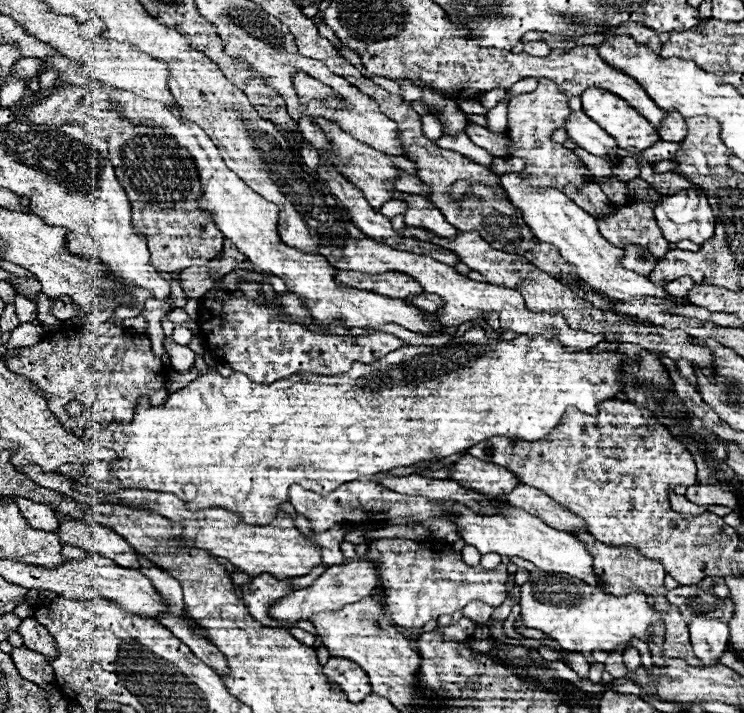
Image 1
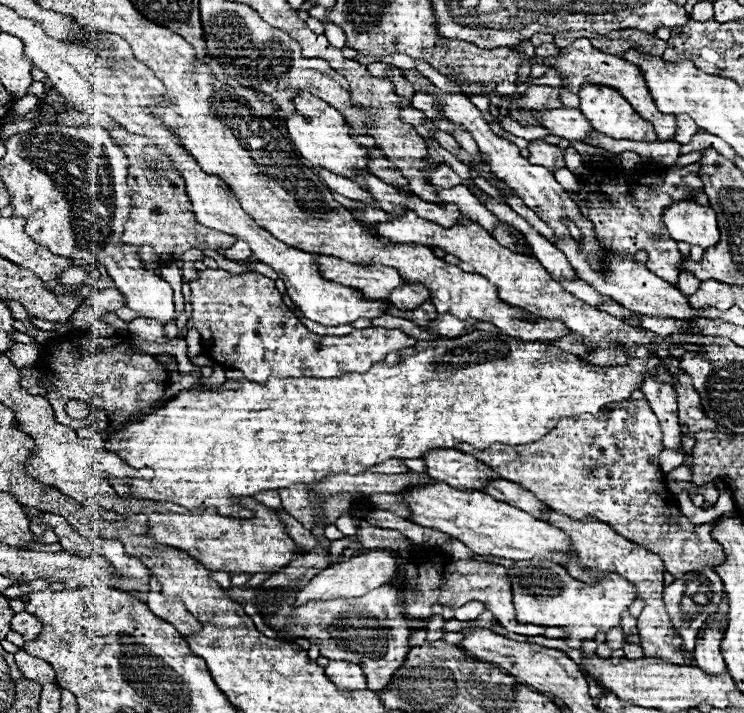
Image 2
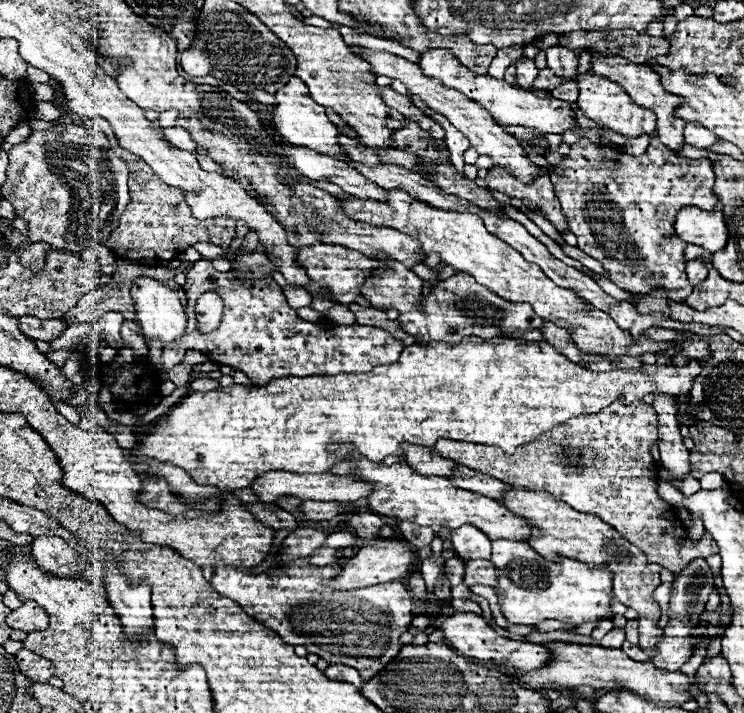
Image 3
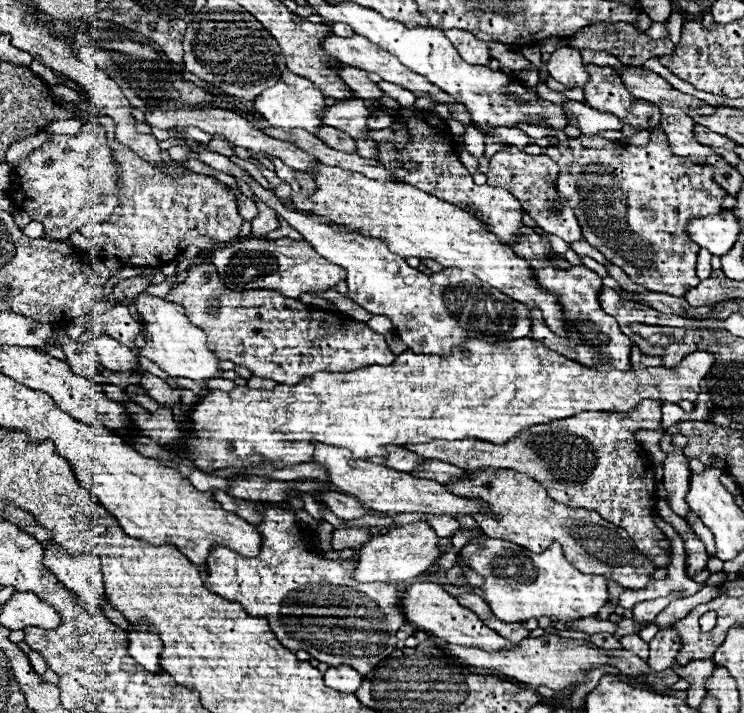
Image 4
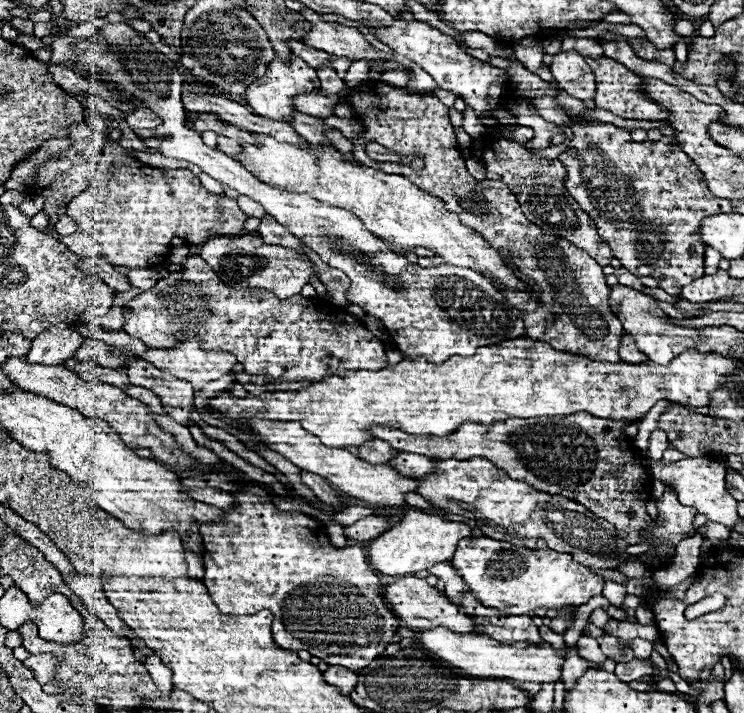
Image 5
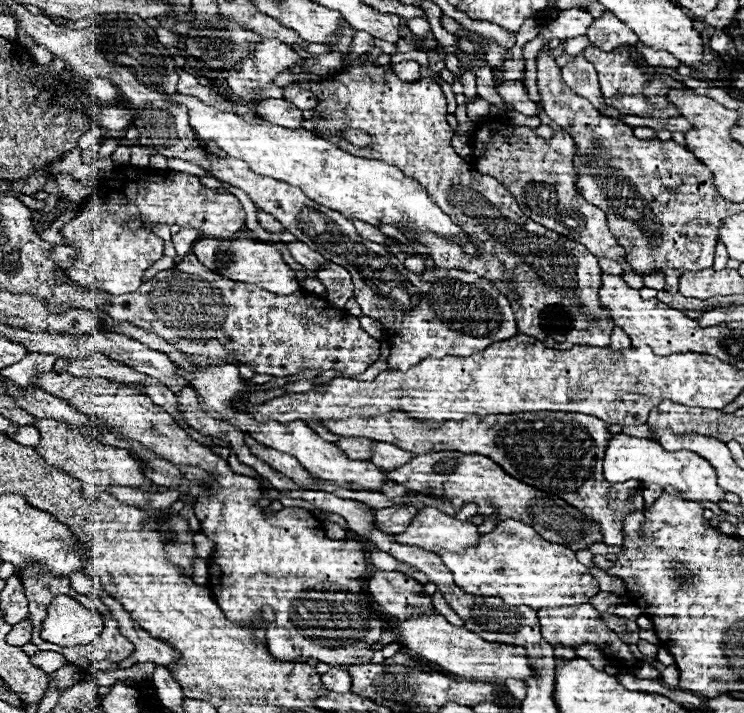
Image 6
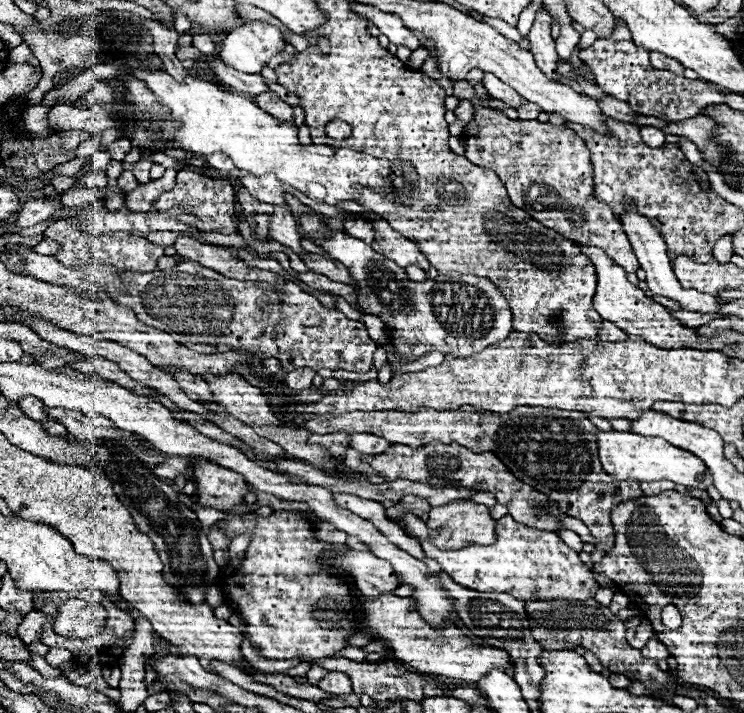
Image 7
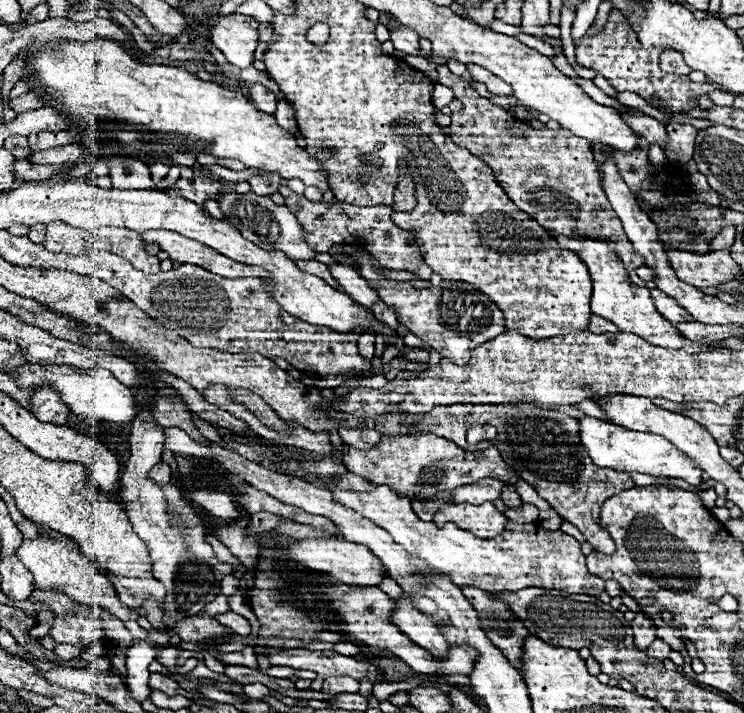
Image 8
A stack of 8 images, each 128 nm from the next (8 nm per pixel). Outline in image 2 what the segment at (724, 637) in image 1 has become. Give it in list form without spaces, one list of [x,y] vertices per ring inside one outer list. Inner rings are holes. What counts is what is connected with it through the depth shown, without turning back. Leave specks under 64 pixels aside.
[[[722,598],[722,604],[719,604],[718,614],[710,624],[704,624],[696,636],[696,648],[694,648],[694,660],[696,666],[700,666],[704,672],[708,674],[720,674],[726,670],[724,658],[720,654],[720,640],[722,630],[720,630],[720,622],[728,612],[728,604],[726,598]]]

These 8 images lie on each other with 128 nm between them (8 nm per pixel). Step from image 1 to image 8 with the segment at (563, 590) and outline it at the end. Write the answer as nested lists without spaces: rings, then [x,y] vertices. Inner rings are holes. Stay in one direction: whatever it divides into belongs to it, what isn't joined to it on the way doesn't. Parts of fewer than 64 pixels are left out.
[[[380,484],[372,492],[344,492],[330,488],[336,502],[360,512],[362,516],[376,522],[380,528],[392,534],[396,544],[400,544],[410,556],[426,560],[432,568],[450,576],[456,586],[476,586],[486,592],[518,592],[520,588],[546,588],[564,590],[568,594],[588,594],[598,596],[604,590],[604,580],[592,576],[586,570],[586,558],[580,552],[580,542],[562,530],[544,530],[536,524],[516,524],[506,522],[506,530],[492,538],[482,540],[456,528],[454,524],[444,524],[438,528],[434,522],[420,520],[408,498],[398,496],[392,488]]]

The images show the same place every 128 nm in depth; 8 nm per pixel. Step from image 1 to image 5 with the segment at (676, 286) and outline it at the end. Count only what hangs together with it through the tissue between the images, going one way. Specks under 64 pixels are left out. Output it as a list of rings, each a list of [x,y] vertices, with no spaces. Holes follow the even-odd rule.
[[[706,248],[706,254],[704,254],[704,274],[712,274],[718,270],[718,262],[722,260],[722,256],[712,250],[712,248]]]

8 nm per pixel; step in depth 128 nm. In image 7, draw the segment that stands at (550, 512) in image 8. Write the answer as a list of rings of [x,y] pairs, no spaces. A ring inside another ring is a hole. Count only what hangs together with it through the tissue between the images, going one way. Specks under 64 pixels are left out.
[[[562,529],[559,532],[561,539],[576,552],[580,553],[583,551],[583,545],[580,537],[571,530]]]

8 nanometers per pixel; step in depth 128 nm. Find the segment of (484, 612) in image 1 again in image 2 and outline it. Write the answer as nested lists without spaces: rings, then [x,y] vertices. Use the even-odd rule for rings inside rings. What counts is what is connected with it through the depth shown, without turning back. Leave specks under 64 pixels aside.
[[[468,602],[468,604],[464,604],[462,608],[458,608],[458,610],[454,612],[454,616],[456,616],[456,620],[462,620],[462,622],[466,622],[466,620],[476,620],[485,609],[485,605],[481,602]]]

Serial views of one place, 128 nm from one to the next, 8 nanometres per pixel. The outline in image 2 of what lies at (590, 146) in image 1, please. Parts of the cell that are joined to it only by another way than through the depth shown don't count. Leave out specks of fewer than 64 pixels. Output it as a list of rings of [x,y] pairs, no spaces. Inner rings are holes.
[[[558,108],[538,112],[542,126],[548,128],[554,136],[570,140],[570,142],[586,142],[590,138],[590,124],[584,120],[584,114],[578,108]]]

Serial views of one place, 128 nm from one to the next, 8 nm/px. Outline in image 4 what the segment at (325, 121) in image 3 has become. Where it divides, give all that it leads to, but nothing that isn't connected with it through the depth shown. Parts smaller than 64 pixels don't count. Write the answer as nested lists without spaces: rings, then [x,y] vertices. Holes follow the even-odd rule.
[[[284,70],[280,76],[280,82],[272,88],[266,88],[258,98],[256,98],[256,108],[258,112],[268,120],[270,126],[284,128],[286,132],[292,132],[296,128],[302,128],[310,134],[316,136],[318,128],[324,126],[322,116],[324,116],[324,98],[320,90],[306,78],[292,74],[290,70]]]

